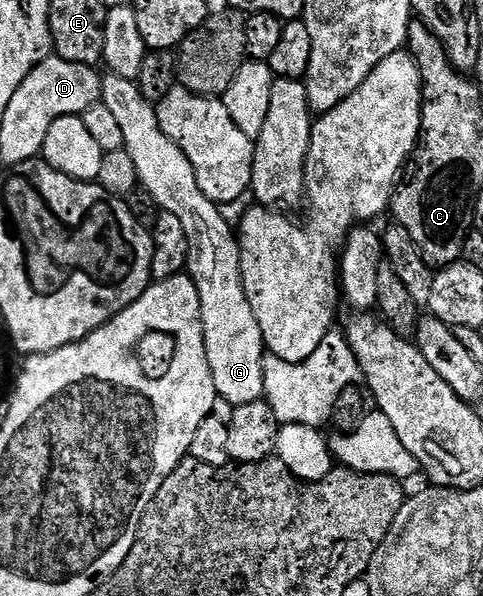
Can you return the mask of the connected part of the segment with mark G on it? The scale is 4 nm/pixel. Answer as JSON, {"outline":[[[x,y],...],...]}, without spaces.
{"outline":[[[112,74],[106,75],[101,81],[100,103],[104,104],[107,110],[111,110],[111,114],[117,119],[119,130],[123,130],[123,142],[125,143],[123,150],[131,158],[131,162],[135,162],[135,170],[137,171],[137,179],[140,187],[142,189],[146,188],[146,190],[157,199],[158,209],[183,218],[185,233],[189,239],[189,263],[187,265],[187,272],[193,281],[193,285],[197,287],[197,293],[201,299],[201,325],[205,331],[205,353],[207,354],[207,362],[209,363],[209,369],[213,375],[213,385],[215,386],[218,397],[227,402],[231,402],[235,406],[238,404],[250,404],[251,402],[262,399],[262,397],[265,396],[265,357],[267,355],[267,341],[265,335],[261,333],[261,327],[257,321],[257,312],[249,301],[249,292],[247,291],[247,285],[243,275],[243,248],[239,243],[238,237],[235,235],[234,225],[232,228],[232,226],[221,217],[222,209],[218,207],[218,205],[210,202],[203,194],[203,190],[199,190],[199,182],[195,178],[195,170],[191,166],[187,154],[183,154],[183,150],[179,150],[179,146],[175,146],[175,142],[171,142],[171,138],[167,138],[167,134],[163,134],[163,130],[159,126],[156,107],[150,104],[147,98],[143,98],[140,87],[138,87],[134,81],[119,78]]]}

